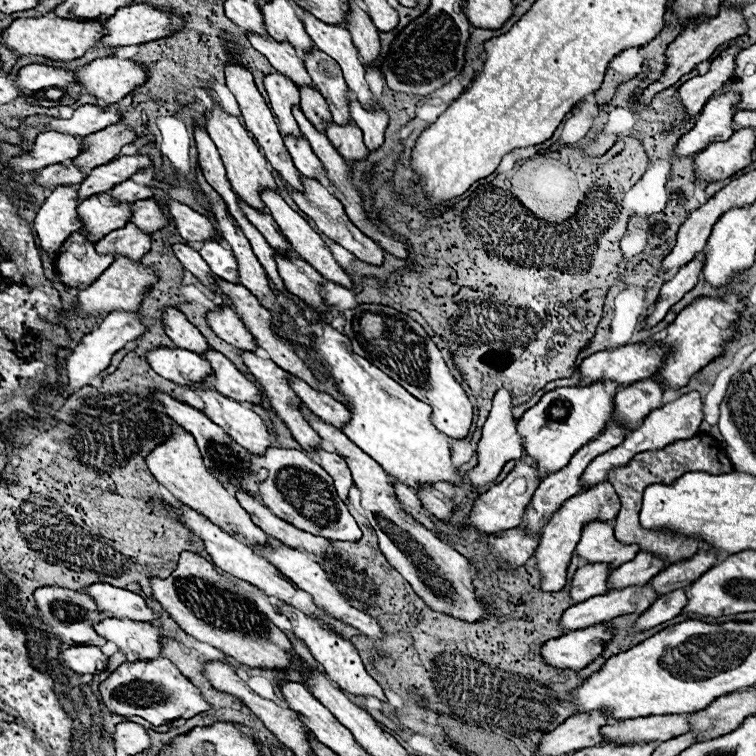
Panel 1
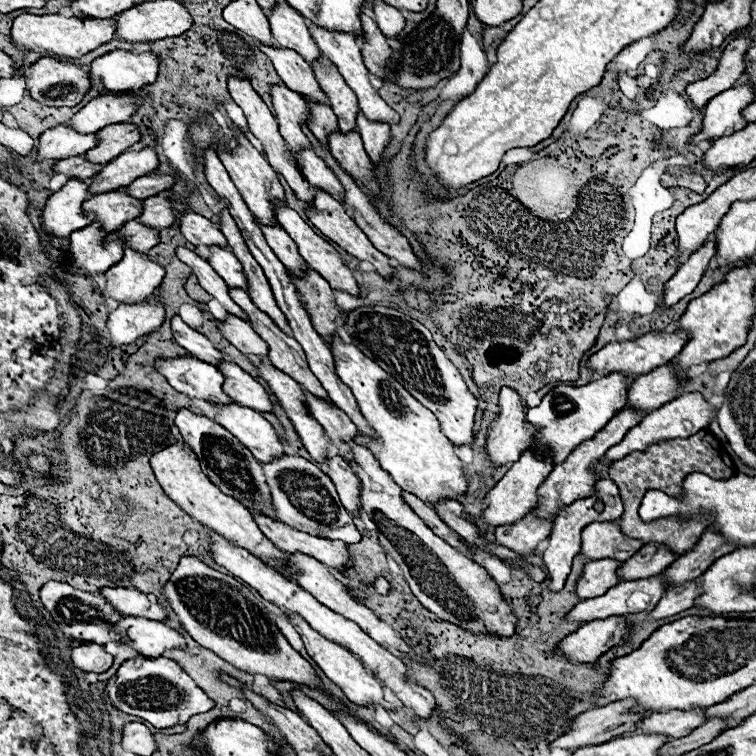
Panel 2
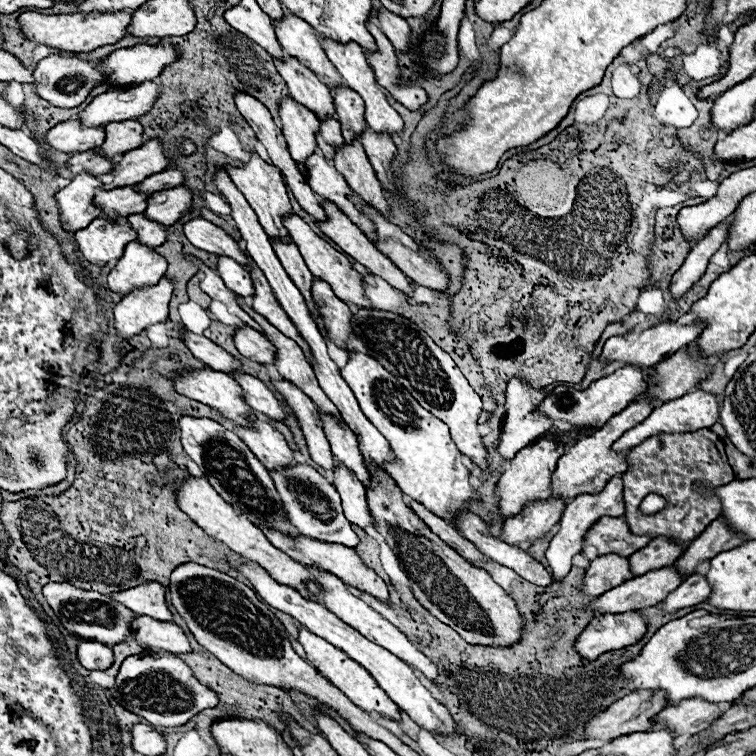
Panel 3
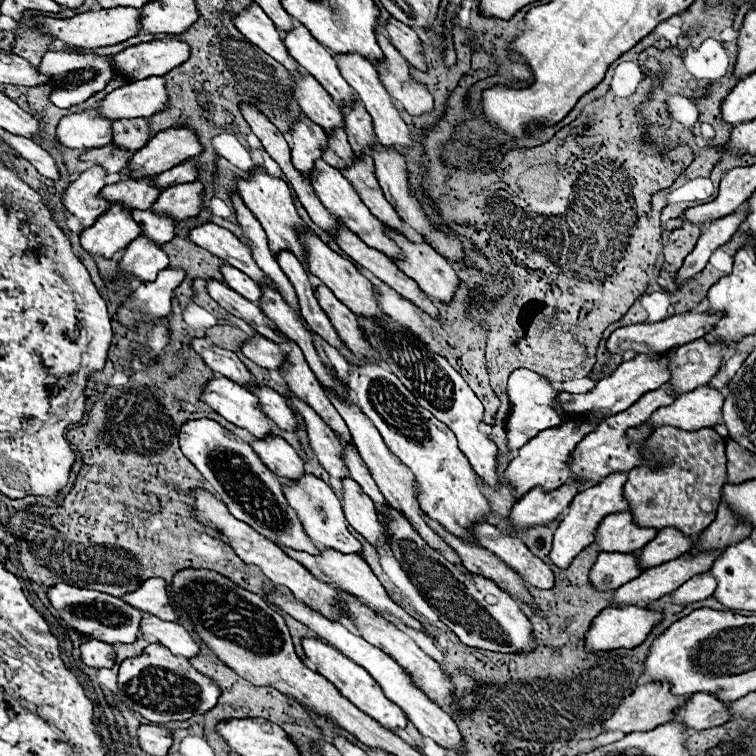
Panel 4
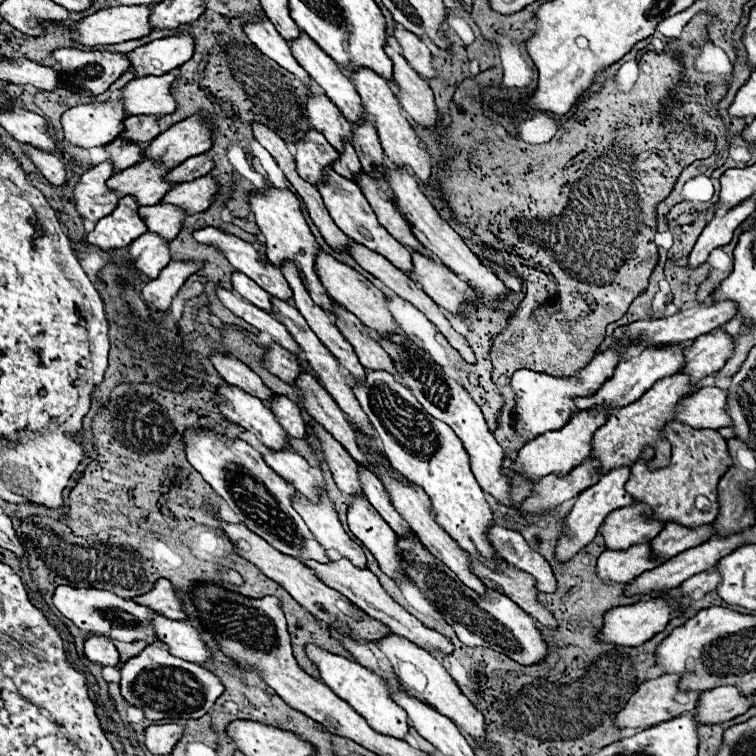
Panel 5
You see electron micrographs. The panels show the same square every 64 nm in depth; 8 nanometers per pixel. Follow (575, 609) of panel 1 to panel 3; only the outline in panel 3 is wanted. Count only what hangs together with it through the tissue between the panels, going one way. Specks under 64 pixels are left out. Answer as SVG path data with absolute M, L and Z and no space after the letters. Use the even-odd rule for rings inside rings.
M672 564L662 570L652 570L650 574L622 582L614 590L608 590L606 594L594 598L588 608L594 612L594 616L622 614L630 610L650 608L662 602L666 594L670 594L670 590L678 588L682 580L684 578L678 572L674 572L674 564Z

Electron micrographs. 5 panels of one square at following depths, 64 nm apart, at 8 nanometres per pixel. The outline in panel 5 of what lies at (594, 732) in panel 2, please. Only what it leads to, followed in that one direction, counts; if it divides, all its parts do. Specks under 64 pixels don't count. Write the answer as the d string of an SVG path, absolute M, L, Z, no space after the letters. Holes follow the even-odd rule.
M664 674L660 678L654 678L654 680L648 680L648 682L640 684L636 694L618 712L614 724L618 728L648 728L648 726L656 726L658 722L666 722L670 718L676 718L676 716L692 710L696 706L696 702L698 702L698 694L700 692L682 692L682 690L678 690L678 680L674 678L674 674Z

